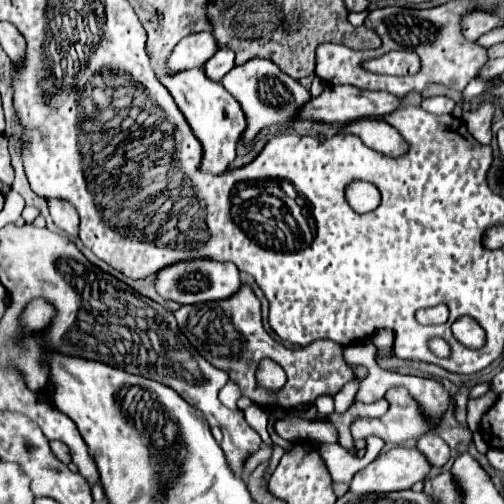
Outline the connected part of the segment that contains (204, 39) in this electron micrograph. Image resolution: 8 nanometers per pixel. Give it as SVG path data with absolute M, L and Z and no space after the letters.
M195 32L185 36L173 50L173 54L167 60L169 72L179 72L185 68L199 68L203 66L215 52L217 52L217 42L211 32Z

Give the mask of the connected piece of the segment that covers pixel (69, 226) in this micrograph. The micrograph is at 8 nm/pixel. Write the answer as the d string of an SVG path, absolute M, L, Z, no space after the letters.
M49 198L47 206L49 206L49 212L51 212L51 218L53 218L55 226L59 226L71 238L77 238L77 234L79 234L79 216L77 216L77 210L73 208L73 204L67 202L67 200Z

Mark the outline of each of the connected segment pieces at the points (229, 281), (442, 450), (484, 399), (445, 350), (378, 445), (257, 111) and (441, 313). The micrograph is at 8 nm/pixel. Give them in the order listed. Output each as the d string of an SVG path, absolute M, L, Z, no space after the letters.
M193 260L185 264L175 264L165 272L157 274L157 292L165 300L175 300L179 304L199 304L199 302L219 302L231 298L239 288L239 270L235 264L217 264L211 260Z
M427 432L425 436L419 438L417 448L427 456L429 464L435 468L441 468L449 460L449 446L445 440L441 440L435 432Z
M483 394L481 398L477 398L477 400L469 400L467 402L467 424L469 424L469 428L471 430L477 430L477 424L479 424L479 420L481 420L481 416L493 406L493 400L495 400L497 396L495 394Z
M431 338L429 340L429 348L433 350L433 354L437 354L439 358L449 358L449 344L443 338Z
M371 436L371 438L367 438L367 446L365 446L365 456L361 458L361 468L365 468L379 452L381 452L381 448L385 446L385 442L383 440L379 440L379 438L375 438L375 436Z
M253 58L241 66L233 66L229 70L221 84L229 94L233 94L235 100L241 102L241 108L249 120L249 128L243 134L243 140L251 140L261 128L269 124L289 124L293 122L293 116L297 116L297 108L309 100L309 92L291 76L287 76L277 64L265 60L265 58Z
M437 304L433 308L425 308L417 312L419 324L445 324L449 318L449 308L445 304Z

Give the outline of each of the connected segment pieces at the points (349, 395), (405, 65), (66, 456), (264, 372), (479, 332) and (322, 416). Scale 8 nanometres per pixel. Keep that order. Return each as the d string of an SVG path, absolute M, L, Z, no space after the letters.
M345 384L345 388L341 392L337 392L337 396L335 396L335 412L337 414L347 412L347 408L353 404L357 388L359 388L359 384Z
M387 52L379 58L373 60L365 60L361 62L361 66L373 74L393 74L393 76L401 76L401 74L413 74L419 70L419 58L413 56L413 52Z
M53 440L53 442L51 442L51 450L53 450L53 454L55 454L63 464L69 464L69 462L71 462L71 452L69 452L69 448L67 448L65 444L61 444L59 440Z
M263 360L257 370L257 380L261 380L265 388L281 388L281 384L285 384L285 372L281 372L281 368L271 360Z
M463 316L461 320L455 320L451 328L453 328L453 334L457 336L457 340L465 346L481 348L481 344L485 344L485 332L473 318Z
M321 396L319 406L317 406L317 420L327 420L333 412L333 398L331 396Z

